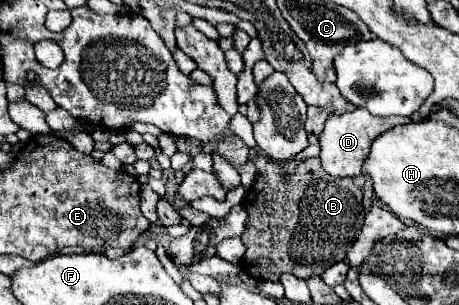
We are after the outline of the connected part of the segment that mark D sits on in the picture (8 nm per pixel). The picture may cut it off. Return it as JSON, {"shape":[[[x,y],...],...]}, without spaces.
{"shape":[[[358,108],[354,112],[342,116],[328,116],[322,134],[318,136],[320,142],[320,164],[332,178],[356,178],[362,174],[362,164],[370,154],[370,144],[382,134],[394,128],[396,124],[408,124],[408,118],[402,116],[386,116],[378,118],[369,113],[366,108]]]}

